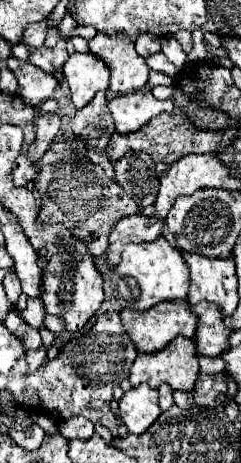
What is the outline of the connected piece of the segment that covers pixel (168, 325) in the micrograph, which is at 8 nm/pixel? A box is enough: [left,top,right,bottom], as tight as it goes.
[121,299,199,353]

